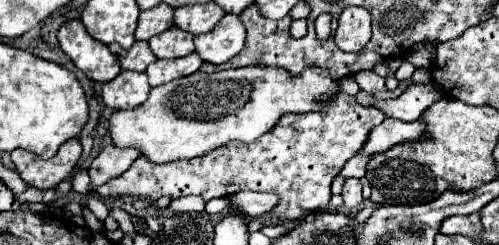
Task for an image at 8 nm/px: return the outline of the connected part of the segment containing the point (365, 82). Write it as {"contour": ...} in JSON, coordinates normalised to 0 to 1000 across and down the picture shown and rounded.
{"contour":[[[723,290],[723,298],[715,298],[715,306],[711,306],[711,331],[715,331],[715,347],[719,347],[723,371],[747,388],[747,396],[760,404],[760,412],[792,404],[792,396],[800,396],[800,380],[808,371],[808,355],[796,355],[792,371],[780,371],[780,363],[772,355],[772,322],[760,314],[760,306],[747,298],[747,290]]]}

